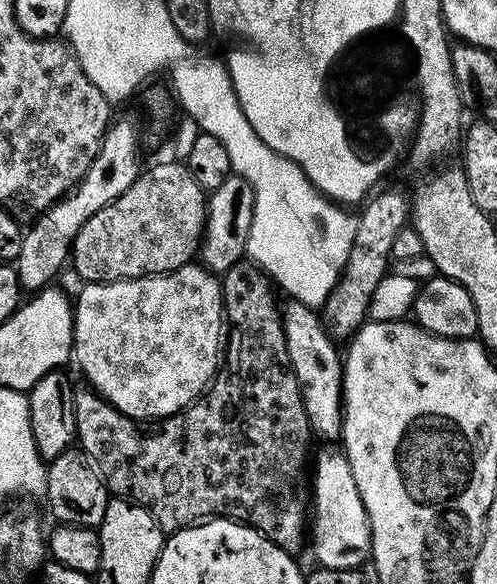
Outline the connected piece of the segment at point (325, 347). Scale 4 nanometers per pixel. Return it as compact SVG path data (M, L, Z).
M295 300L283 307L284 331L288 341L288 351L294 372L298 376L300 391L304 397L304 407L308 423L317 439L332 442L341 437L344 429L344 364L342 350L336 347L337 339L330 333L325 319L320 318L313 307Z

